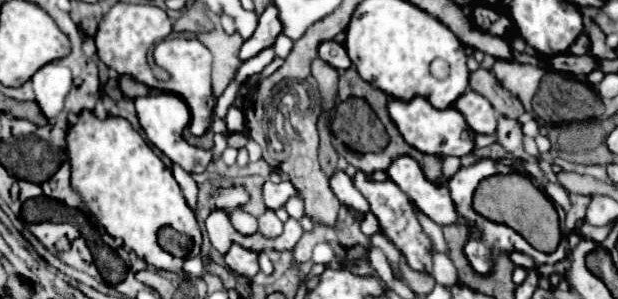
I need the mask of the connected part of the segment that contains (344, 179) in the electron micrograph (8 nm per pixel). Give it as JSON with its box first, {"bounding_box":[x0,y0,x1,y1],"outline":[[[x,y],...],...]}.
{"bounding_box":[329,172,369,216],"outline":[[[335,172],[329,180],[331,184],[331,190],[335,192],[335,196],[347,206],[347,208],[353,208],[359,216],[367,214],[369,212],[369,202],[363,198],[363,194],[353,186],[351,178],[345,174],[345,172]]]}

